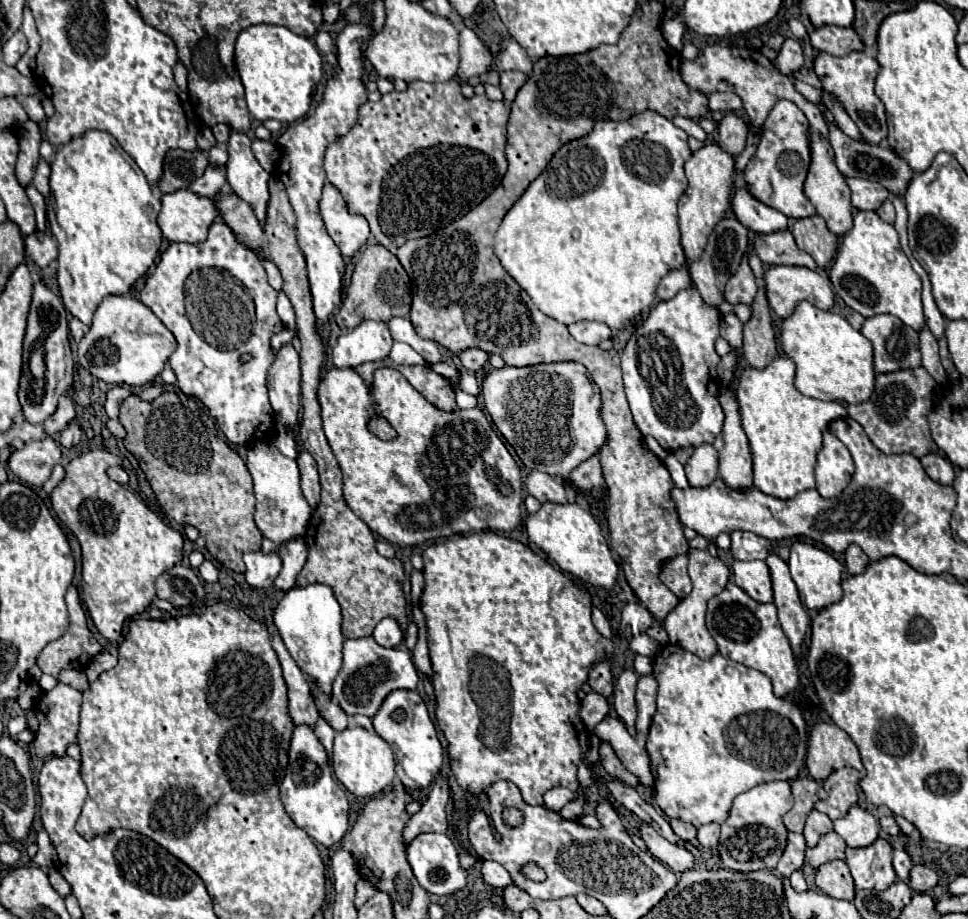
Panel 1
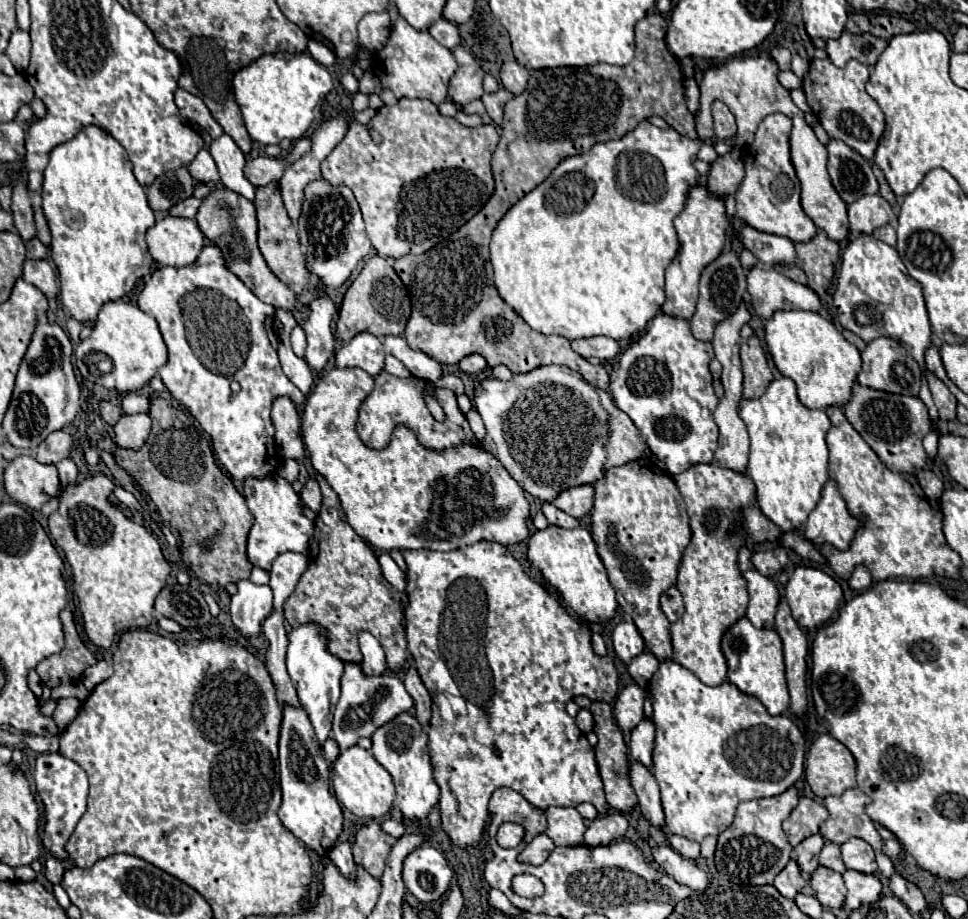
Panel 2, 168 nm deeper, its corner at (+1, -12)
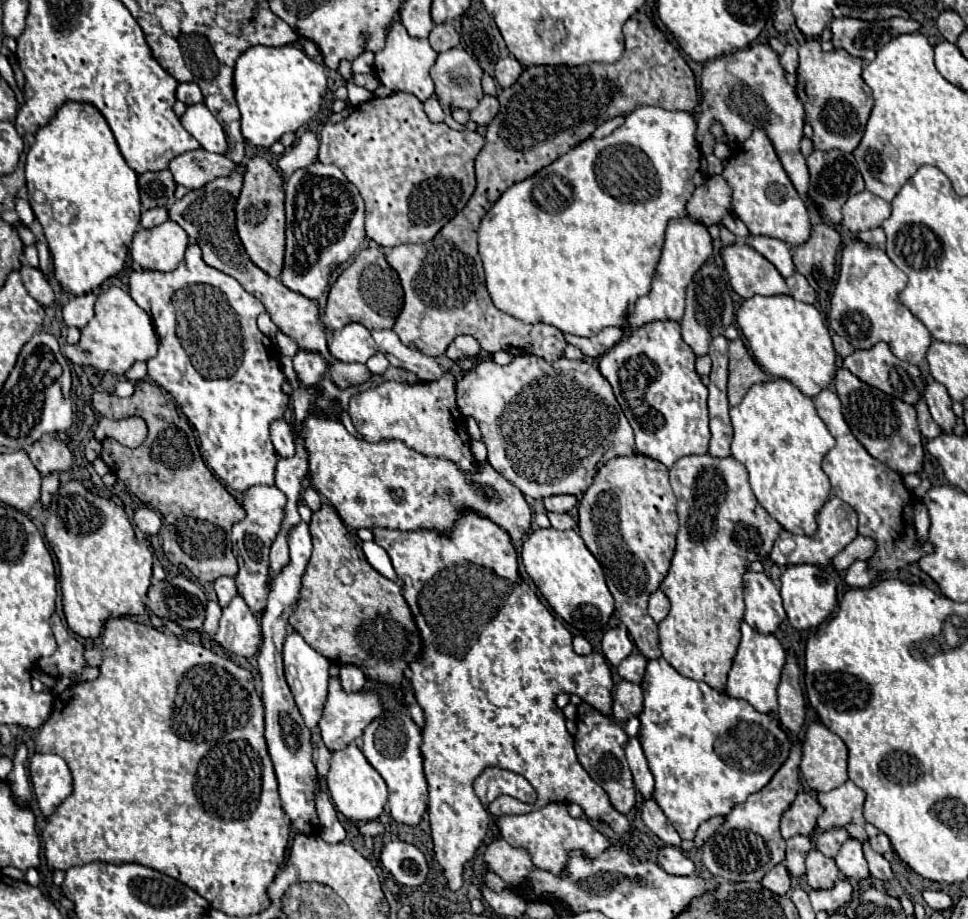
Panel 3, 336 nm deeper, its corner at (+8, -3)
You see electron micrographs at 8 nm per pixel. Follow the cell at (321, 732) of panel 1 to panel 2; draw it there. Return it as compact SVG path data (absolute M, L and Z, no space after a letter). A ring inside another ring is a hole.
M302 624L288 634L286 666L292 684L296 686L300 704L308 712L310 722L316 730L316 738L320 740L320 744L324 744L332 730L332 710L340 696L340 676L344 672L344 662L326 652L326 638L316 624Z

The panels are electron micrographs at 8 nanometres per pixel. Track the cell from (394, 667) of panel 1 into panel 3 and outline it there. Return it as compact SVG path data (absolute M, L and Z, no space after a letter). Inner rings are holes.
M331 677L329 679L329 697L327 703L323 707L323 715L319 721L319 729L323 735L325 745L329 747L329 751L337 751L347 747L351 741L355 741L357 737L363 735L363 729L383 713L383 703L379 697L379 689L373 691L357 691L357 693L347 693L341 685L339 677Z

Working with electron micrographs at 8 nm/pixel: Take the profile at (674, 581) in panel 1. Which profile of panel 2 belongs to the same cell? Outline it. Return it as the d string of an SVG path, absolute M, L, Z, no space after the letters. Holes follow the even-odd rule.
M676 586L668 588L668 590L662 594L662 598L660 598L660 608L662 608L662 612L666 614L666 618L668 618L670 622L676 622L676 620L684 614L684 602L682 602L682 596L680 596L680 592L678 592Z

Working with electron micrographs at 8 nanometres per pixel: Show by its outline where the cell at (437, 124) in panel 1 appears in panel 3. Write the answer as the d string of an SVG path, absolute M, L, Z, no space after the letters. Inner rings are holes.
M399 91L385 99L371 99L357 105L355 111L339 123L327 123L321 131L317 161L333 163L359 189L365 201L367 237L381 247L397 247L403 243L431 241L435 233L467 205L477 185L473 163L483 145L485 137L477 131L455 131L447 123L429 121L423 103L415 95Z

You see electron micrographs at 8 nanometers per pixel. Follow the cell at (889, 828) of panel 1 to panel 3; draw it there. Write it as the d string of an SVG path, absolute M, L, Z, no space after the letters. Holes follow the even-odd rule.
M879 833L877 837L873 837L873 839L869 839L869 843L871 843L871 849L873 851L877 851L877 853L881 853L881 855L887 855L887 853L891 853L891 841L889 841L889 837L885 835L885 833Z

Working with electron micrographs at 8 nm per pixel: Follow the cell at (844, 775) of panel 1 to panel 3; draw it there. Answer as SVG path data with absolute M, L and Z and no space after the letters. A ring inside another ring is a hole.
M845 781L837 789L819 793L819 803L825 809L819 823L821 831L829 831L833 827L845 827L845 831L859 839L867 841L865 833L865 817L863 817L863 801L865 791L859 789L853 781Z

